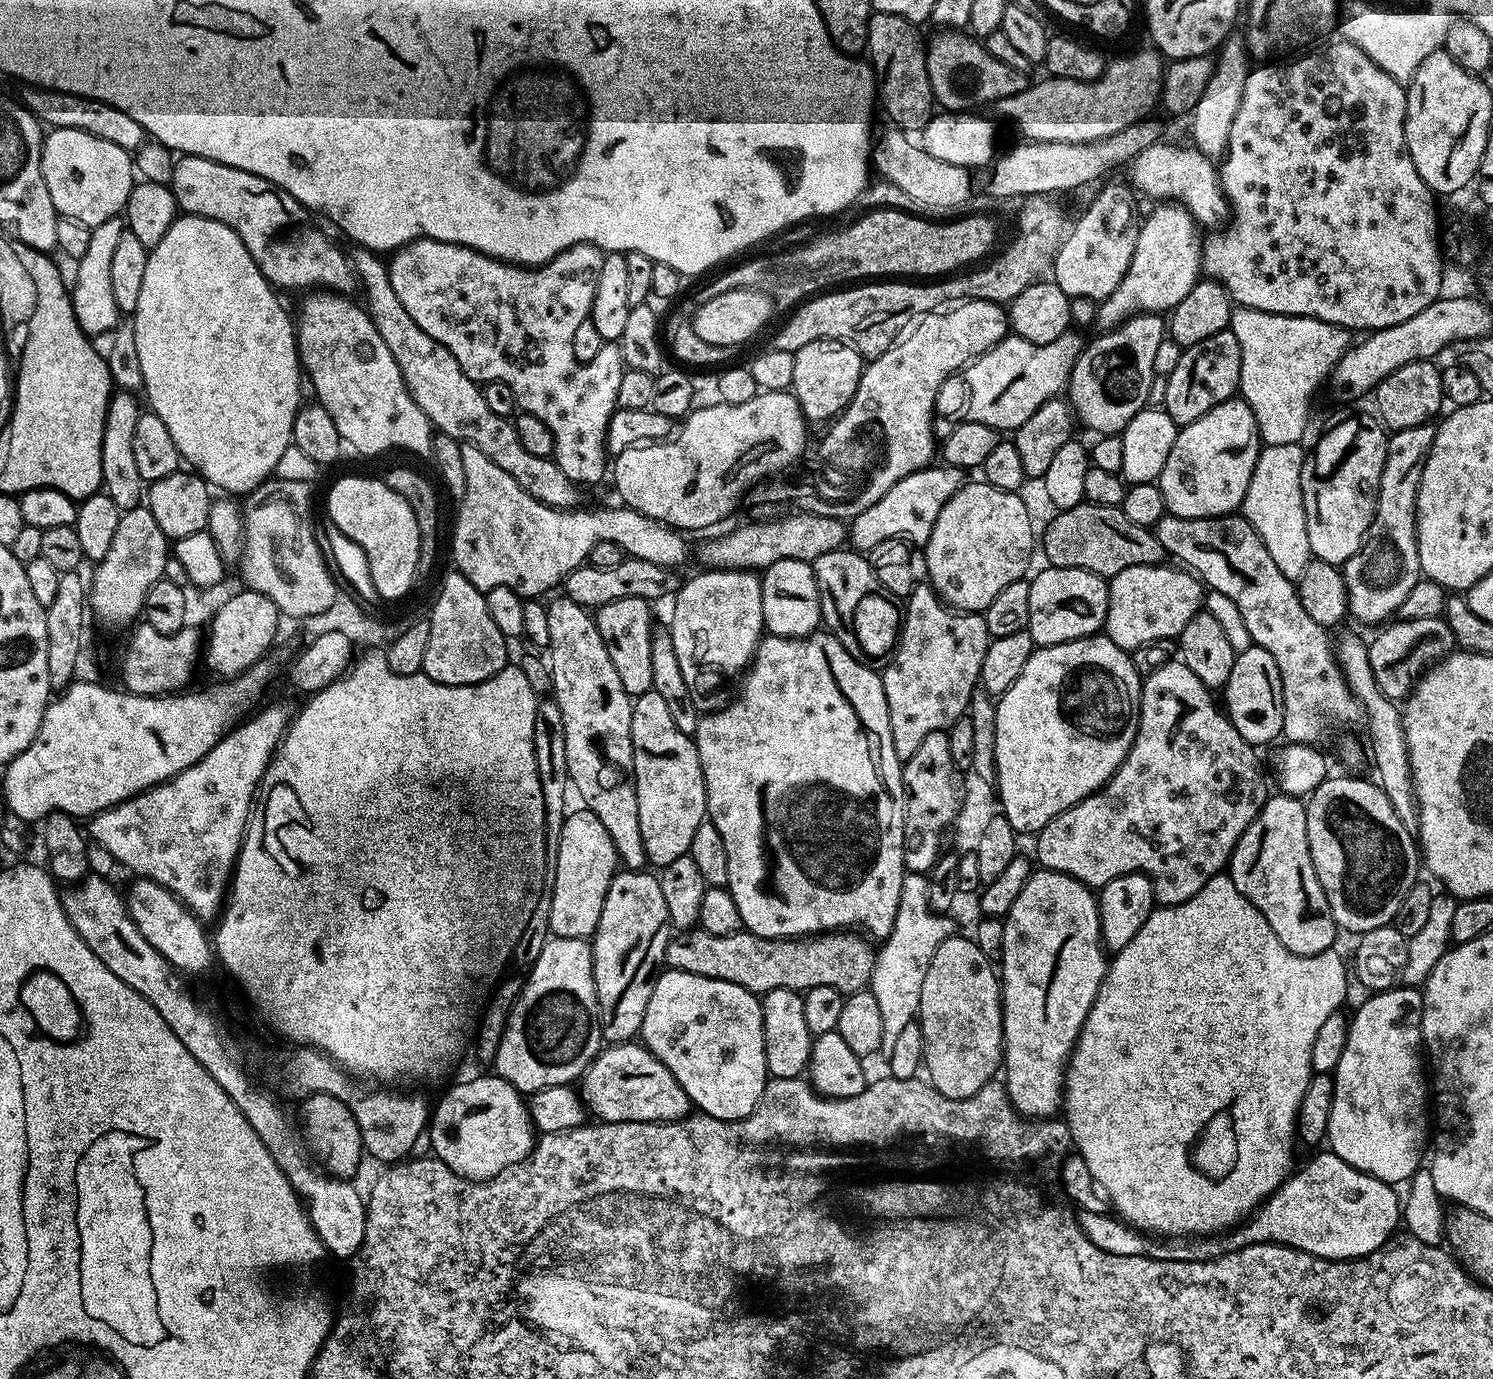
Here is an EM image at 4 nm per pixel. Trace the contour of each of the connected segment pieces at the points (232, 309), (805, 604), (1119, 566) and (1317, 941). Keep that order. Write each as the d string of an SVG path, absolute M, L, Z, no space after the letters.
M177 215L176 220L166 230L162 242L152 247L146 262L146 275L142 277L142 290L138 294L138 306L131 317L134 326L134 346L138 346L138 362L142 365L144 386L143 395L148 395L147 407L158 417L166 430L170 430L170 438L174 438L174 446L178 446L180 459L189 469L195 470L213 489L221 488L221 493L247 494L253 492L258 485L273 475L272 472L280 464L280 459L293 447L292 431L294 418L302 401L299 398L299 378L302 375L296 329L293 317L288 316L286 309L280 305L277 289L268 283L268 279L258 270L254 258L250 258L250 250L242 246L242 238L234 234L230 226L222 222L214 222L201 216Z
M782 558L782 562L774 562L774 566L763 569L760 585L762 586L762 618L765 629L771 635L802 638L811 636L821 627L820 591L809 561Z
M1087 502L1057 511L1044 532L1044 556L1054 568L1077 568L1111 578L1130 566L1165 563L1166 553L1155 531L1130 522L1121 508Z
M1283 794L1269 795L1258 818L1246 826L1238 846L1234 846L1230 861L1230 875L1236 891L1241 892L1261 916L1270 922L1270 930L1278 934L1278 942L1299 956L1313 956L1329 951L1338 935L1334 914L1326 902L1326 894L1314 874L1314 862L1310 858L1310 846L1306 838L1306 804L1303 799Z

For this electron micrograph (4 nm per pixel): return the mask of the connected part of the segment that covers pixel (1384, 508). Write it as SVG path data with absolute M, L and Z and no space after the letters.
M1435 423L1410 426L1410 430L1398 430L1388 437L1386 462L1380 479L1380 495L1376 497L1376 513L1372 525L1364 536L1364 544L1342 565L1344 592L1348 595L1351 619L1361 620L1364 624L1383 625L1399 611L1410 590L1414 590L1414 586L1422 579L1416 541L1416 503L1422 482L1422 470L1426 466L1426 458L1430 454L1430 446L1435 437Z

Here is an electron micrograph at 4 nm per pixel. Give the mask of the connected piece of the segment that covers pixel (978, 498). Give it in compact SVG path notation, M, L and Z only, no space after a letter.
M965 482L942 506L930 538L922 545L924 564L928 567L927 583L939 594L949 608L957 612L983 613L994 602L994 597L1010 582L1025 579L1024 571L1032 560L1032 516L1024 505L1020 492L998 490L986 482Z

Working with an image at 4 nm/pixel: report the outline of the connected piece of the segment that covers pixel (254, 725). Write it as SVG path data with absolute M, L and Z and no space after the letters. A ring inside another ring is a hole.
M272 704L254 715L249 715L223 736L197 764L182 770L173 780L157 784L147 792L139 792L105 812L97 812L91 817L89 824L92 825L86 828L87 835L108 850L120 868L129 868L137 877L166 886L166 890L173 892L201 922L215 921L222 911L264 771L283 740L294 712L284 704Z

